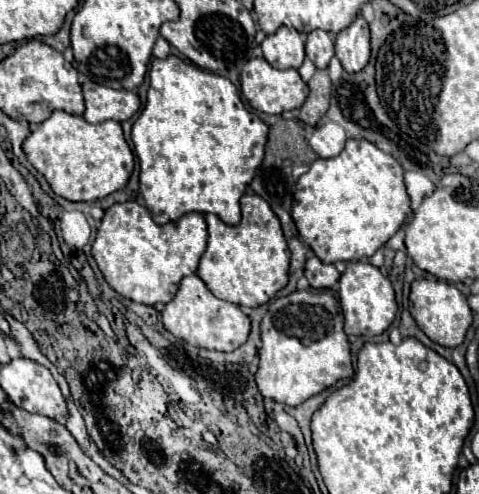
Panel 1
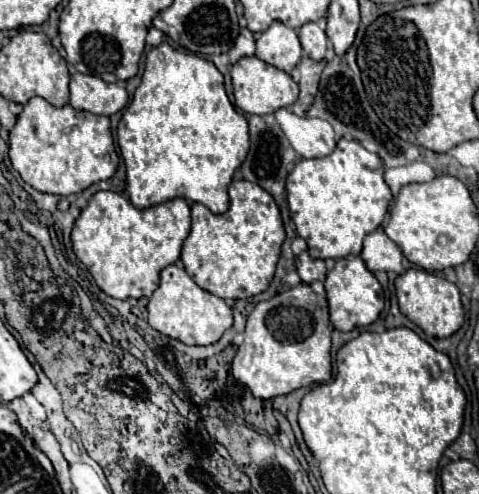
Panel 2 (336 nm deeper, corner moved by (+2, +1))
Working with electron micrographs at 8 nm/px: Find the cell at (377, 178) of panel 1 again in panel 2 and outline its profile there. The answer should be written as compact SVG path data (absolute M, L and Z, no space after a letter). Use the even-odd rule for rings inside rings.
M339 139L337 147L331 155L323 159L301 159L295 169L287 177L287 201L297 233L305 239L309 247L309 255L315 259L339 259L347 255L359 255L363 249L363 239L371 231L375 231L389 209L393 199L389 185L385 183L385 165L379 155L369 153L355 139Z

